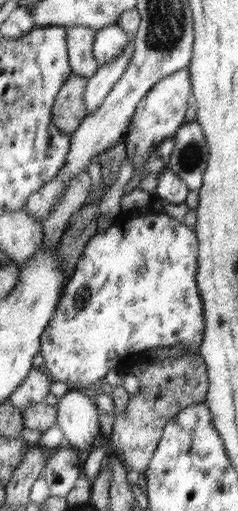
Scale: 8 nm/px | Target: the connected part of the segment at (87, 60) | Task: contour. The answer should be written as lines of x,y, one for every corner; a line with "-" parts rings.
67,26
70,68
73,74
91,78
100,67
93,59
93,42
96,31
85,26

